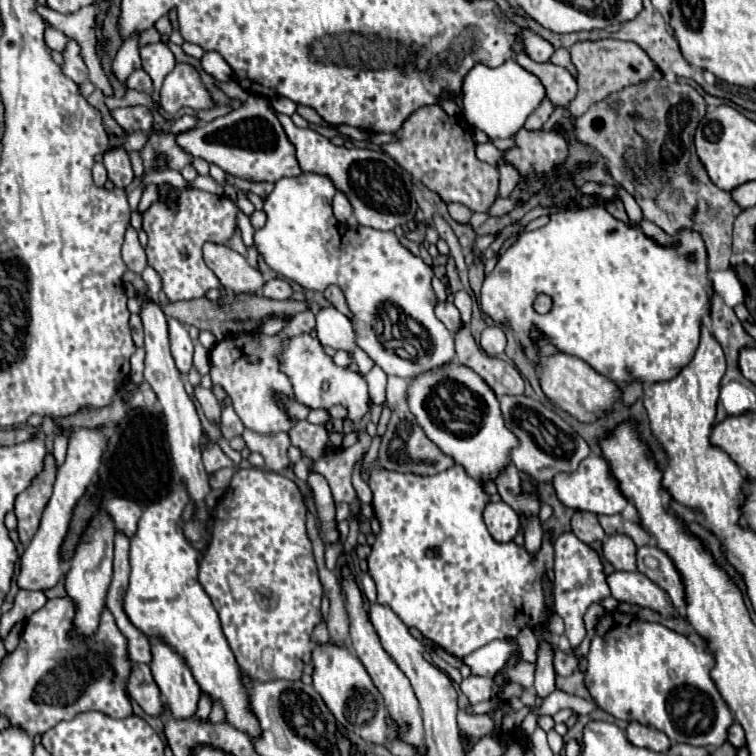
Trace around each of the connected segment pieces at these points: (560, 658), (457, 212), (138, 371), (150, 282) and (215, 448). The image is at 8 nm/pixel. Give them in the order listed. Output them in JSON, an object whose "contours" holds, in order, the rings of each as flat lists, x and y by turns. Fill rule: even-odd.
{"contours":[[[557,648,557,652,555,652,555,672,557,672,557,676,571,676,577,666,579,666,577,656,567,656]],[[449,204,447,208,449,208,449,214,451,214,457,222,461,222,461,224,467,224,467,222,469,222,469,218,471,218,469,208,465,208,465,206,461,206,461,204]],[[137,348,137,352,131,356,131,382,143,382,143,348]],[[147,266,147,268,143,270,141,278,145,280,149,292,159,292,159,290,161,290,161,276,159,276,151,266]],[[211,444,207,450,203,450,203,464,205,464,207,472,215,472,219,468,233,466,233,462,221,452,219,444]]]}

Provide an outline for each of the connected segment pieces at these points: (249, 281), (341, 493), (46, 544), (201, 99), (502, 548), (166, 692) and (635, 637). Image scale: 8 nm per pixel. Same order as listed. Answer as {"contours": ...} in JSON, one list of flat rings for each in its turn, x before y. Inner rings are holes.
{"contours":[[[207,242,203,246,203,258,205,258,205,264,221,280,225,290,257,294,261,290,261,284,265,284,259,270,251,268,241,254,237,254,235,250,223,244]],[[357,442,355,446,347,448,347,450,337,450,333,452,331,456,321,456,319,460,311,462,311,460,299,460,295,464,295,474,305,480,305,476,309,474,309,470,313,472,319,472,327,478,329,486,331,486,331,492,333,492,333,498,335,498,335,504,339,502,347,502,350,507,351,517,360,517,361,504,357,500,357,494,355,494,355,488,351,484,351,470,353,470,353,464,357,460,363,458,363,454,367,452,369,448,369,442]],[[75,428,69,436,69,448,67,448,67,460,57,470,57,480,53,486,53,496,43,512,39,532,33,536,31,544,21,556,21,572,17,578,19,588,25,590,47,590,57,584,61,578,61,544,69,532,69,522,73,516,73,510,79,502,79,498,85,494,87,486,91,484,93,476,99,470,101,464,101,432,91,428]],[[177,64,173,72,169,72,163,80,161,106,167,114,173,116,183,106,193,110,209,110,213,102,201,84,197,70,189,64]],[[453,466,435,476,373,468,369,472,369,488,373,492,375,516,381,522,381,532,367,558,369,574,377,586,377,602,389,606,409,628,417,628,449,654,465,658,491,640,515,640,521,628,533,628,545,618,547,608,541,576,547,574,553,578,553,546,549,542,549,532,543,534,543,546,535,558,515,542,497,544,483,522,483,510,491,496,477,480,467,476,461,466]],[[149,638,153,644,153,678,161,688,165,704,175,720,187,720,195,716,201,690,193,680,189,668,177,652,173,652,163,640]],[[607,612,595,630,597,634,587,654,589,664,585,686,601,710,619,720,653,726,665,732,673,744,687,742,693,746,721,746,727,742,727,730,733,724,733,716,709,676,715,666,709,652,699,652,683,634,667,630,661,624,639,622,635,616,621,612]]]}

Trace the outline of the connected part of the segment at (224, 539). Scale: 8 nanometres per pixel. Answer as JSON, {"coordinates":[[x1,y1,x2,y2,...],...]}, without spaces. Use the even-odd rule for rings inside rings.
{"coordinates":[[237,468,233,474,233,480,225,492,225,496,221,498,221,502,215,506,213,510,213,532,211,532,211,544,207,548,207,552,203,554,201,560,201,568,199,568,199,582,205,588,205,592,209,594,221,624,223,624,223,632,229,640,229,646,241,666,241,670,249,672,249,676,257,682,269,682,269,680,299,680,303,674,303,666,311,662,311,650,315,648,315,644,311,642,311,632,313,628,321,622,321,598,323,598,323,588,317,576,317,564,313,560,313,552,311,552,311,540,307,538,307,530,305,530,305,504,301,498,299,488,285,476,275,474,275,472,265,472,261,468]]}

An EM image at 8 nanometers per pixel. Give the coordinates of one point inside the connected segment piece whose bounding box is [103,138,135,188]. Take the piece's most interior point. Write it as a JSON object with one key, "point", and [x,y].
{"point":[119,170]}

